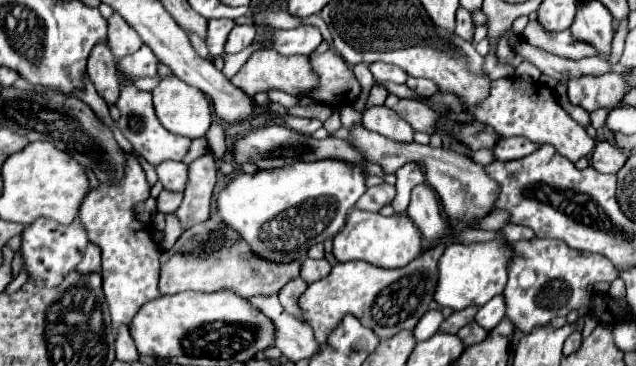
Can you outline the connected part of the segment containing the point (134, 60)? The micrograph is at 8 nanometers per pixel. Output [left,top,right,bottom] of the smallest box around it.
[118,45,158,79]

